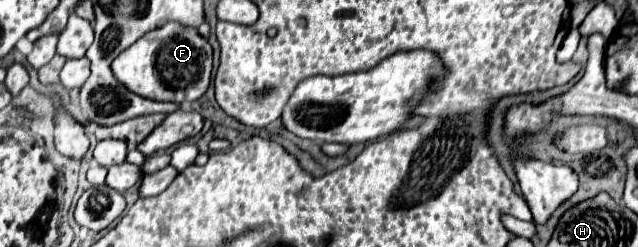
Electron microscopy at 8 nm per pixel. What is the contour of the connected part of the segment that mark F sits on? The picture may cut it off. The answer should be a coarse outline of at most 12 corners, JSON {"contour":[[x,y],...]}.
{"contour":[[168,22],[114,62],[130,92],[194,102],[206,92],[212,46]]}

